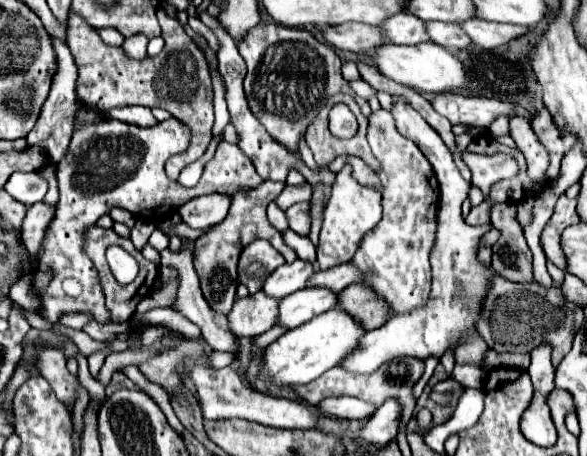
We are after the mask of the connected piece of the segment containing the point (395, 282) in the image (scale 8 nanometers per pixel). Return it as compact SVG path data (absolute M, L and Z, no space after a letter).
M385 108L371 114L367 140L375 158L381 162L379 178L385 188L383 218L365 234L351 262L365 274L363 282L373 286L389 302L393 314L401 314L425 304L431 292L429 252L435 244L439 182L427 158L411 140L405 140L397 132L393 116Z

